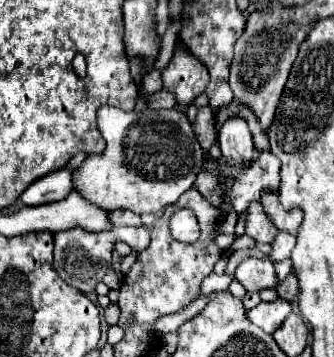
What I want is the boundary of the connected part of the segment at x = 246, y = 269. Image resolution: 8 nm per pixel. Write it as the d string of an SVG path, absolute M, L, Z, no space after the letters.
M246 257L244 261L240 261L234 275L246 291L262 291L278 283L272 261L260 257Z

